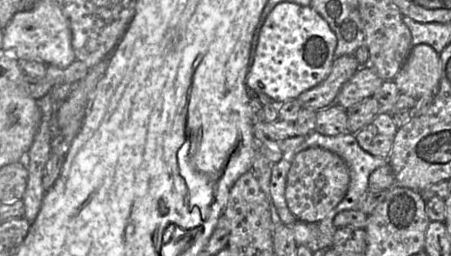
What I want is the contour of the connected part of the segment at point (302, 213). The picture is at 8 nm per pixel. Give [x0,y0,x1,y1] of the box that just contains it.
[286,147,350,223]

